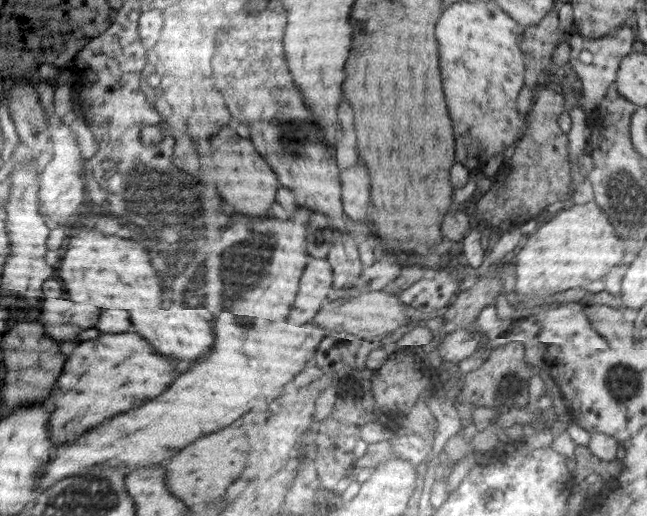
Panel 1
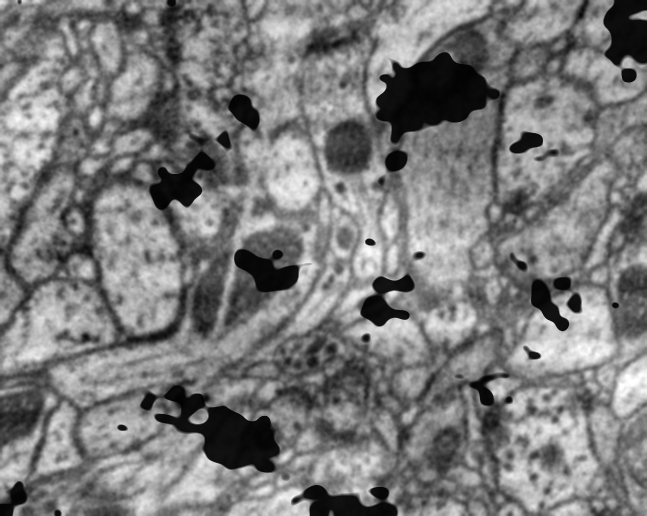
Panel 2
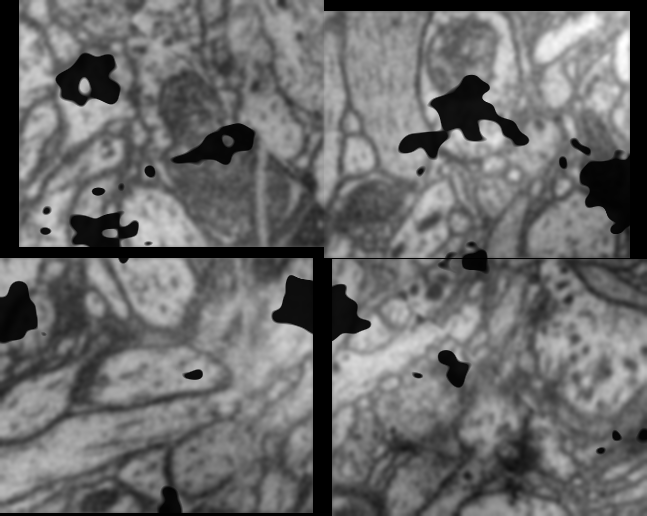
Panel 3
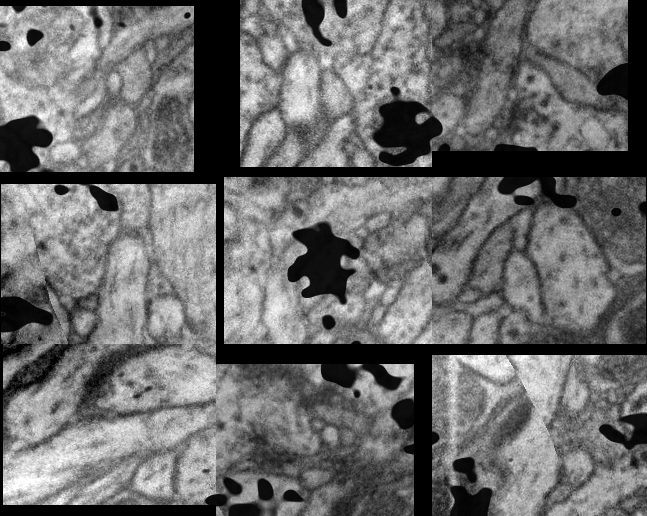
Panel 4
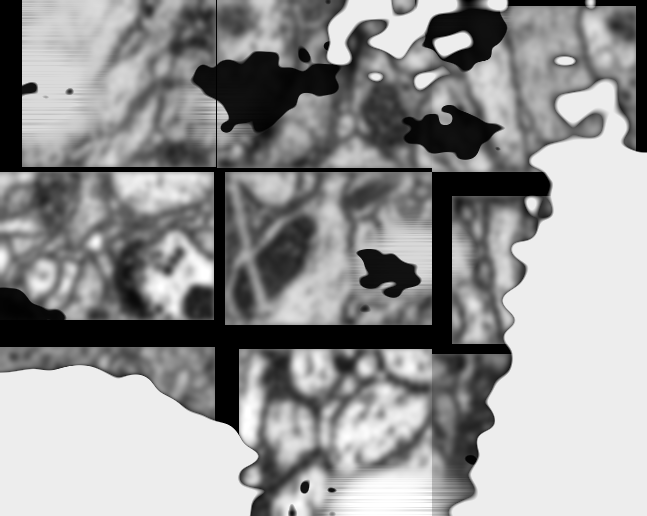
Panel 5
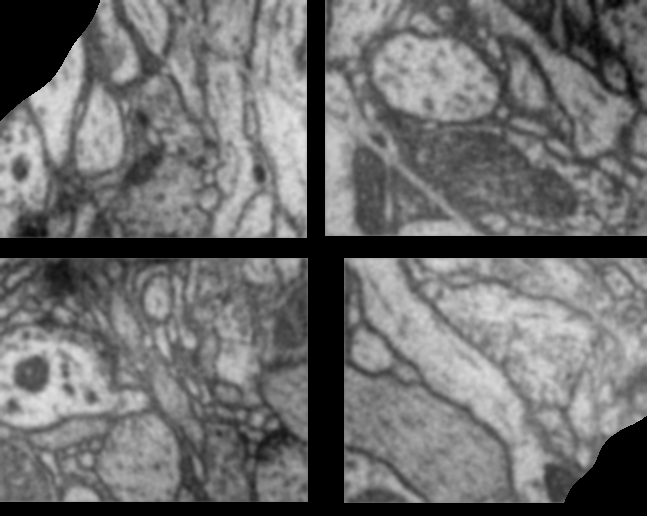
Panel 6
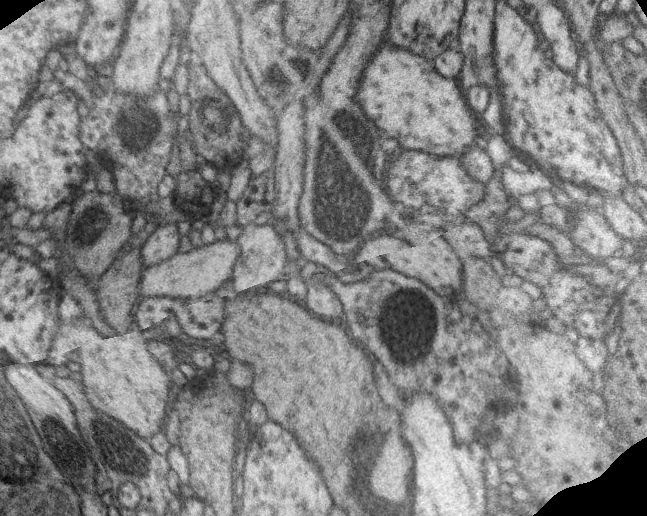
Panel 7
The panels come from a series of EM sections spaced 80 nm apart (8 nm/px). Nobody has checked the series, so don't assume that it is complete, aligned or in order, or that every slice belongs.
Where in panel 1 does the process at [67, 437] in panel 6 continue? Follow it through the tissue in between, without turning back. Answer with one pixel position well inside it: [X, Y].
[611, 322]

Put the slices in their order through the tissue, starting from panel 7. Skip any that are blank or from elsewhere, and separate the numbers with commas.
7, 2, 1, 5, 6, 3, 4

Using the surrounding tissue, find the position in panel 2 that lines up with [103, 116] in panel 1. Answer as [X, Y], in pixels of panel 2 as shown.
[184, 61]

